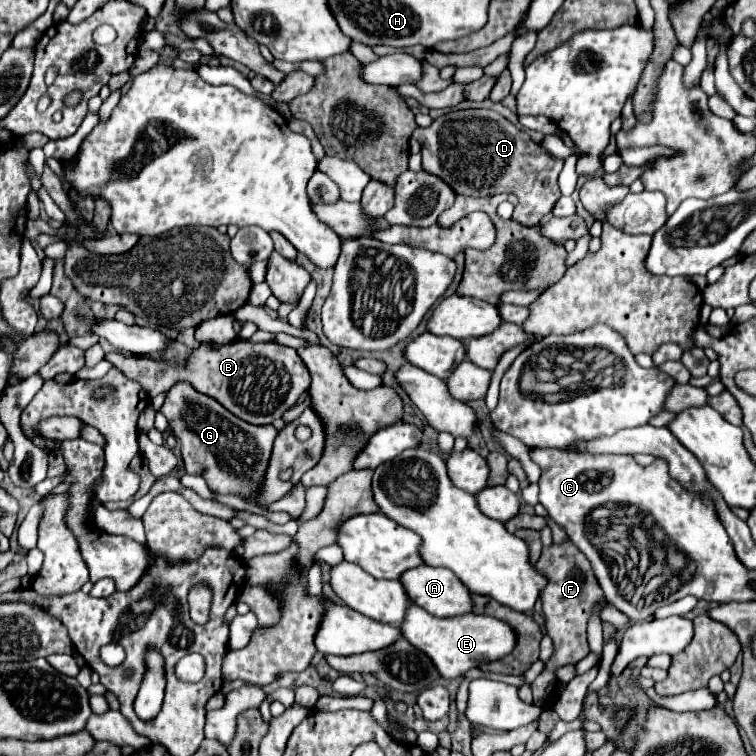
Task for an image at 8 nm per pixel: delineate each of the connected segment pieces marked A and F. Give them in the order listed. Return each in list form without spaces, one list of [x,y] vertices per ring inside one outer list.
[[[418,566],[400,576],[402,586],[406,588],[410,600],[424,610],[428,610],[432,616],[438,618],[454,618],[454,616],[464,616],[474,612],[474,600],[470,596],[470,590],[452,574],[448,568],[432,568],[432,566]]]
[[[570,540],[544,548],[536,566],[540,566],[538,570],[548,576],[548,586],[542,590],[540,600],[542,600],[542,610],[546,616],[548,636],[554,640],[554,656],[546,664],[544,672],[530,684],[530,688],[534,692],[534,704],[542,706],[546,702],[546,698],[554,694],[554,690],[558,686],[556,670],[562,666],[568,666],[568,664],[576,664],[584,656],[590,654],[588,632],[586,632],[588,620],[592,614],[600,616],[606,602],[604,602],[604,592],[602,592],[600,584],[596,582],[590,560]]]

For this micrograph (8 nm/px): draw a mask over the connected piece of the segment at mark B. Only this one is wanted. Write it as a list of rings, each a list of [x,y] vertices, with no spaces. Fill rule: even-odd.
[[[234,340],[218,348],[200,344],[186,368],[174,368],[166,362],[154,362],[148,358],[128,358],[120,352],[106,354],[106,360],[120,368],[120,372],[124,372],[130,380],[140,382],[150,396],[166,392],[172,382],[186,380],[196,390],[216,398],[232,414],[252,424],[272,424],[276,418],[282,418],[282,414],[290,410],[310,386],[308,368],[300,362],[298,352],[278,342],[254,344],[248,340]]]

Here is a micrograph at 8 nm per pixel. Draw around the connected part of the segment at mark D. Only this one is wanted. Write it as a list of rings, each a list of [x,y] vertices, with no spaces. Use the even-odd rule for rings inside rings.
[[[456,110],[436,118],[428,128],[416,128],[412,134],[422,144],[422,168],[464,196],[518,196],[518,210],[552,210],[560,200],[558,174],[562,162],[536,144],[526,132],[494,110]]]

